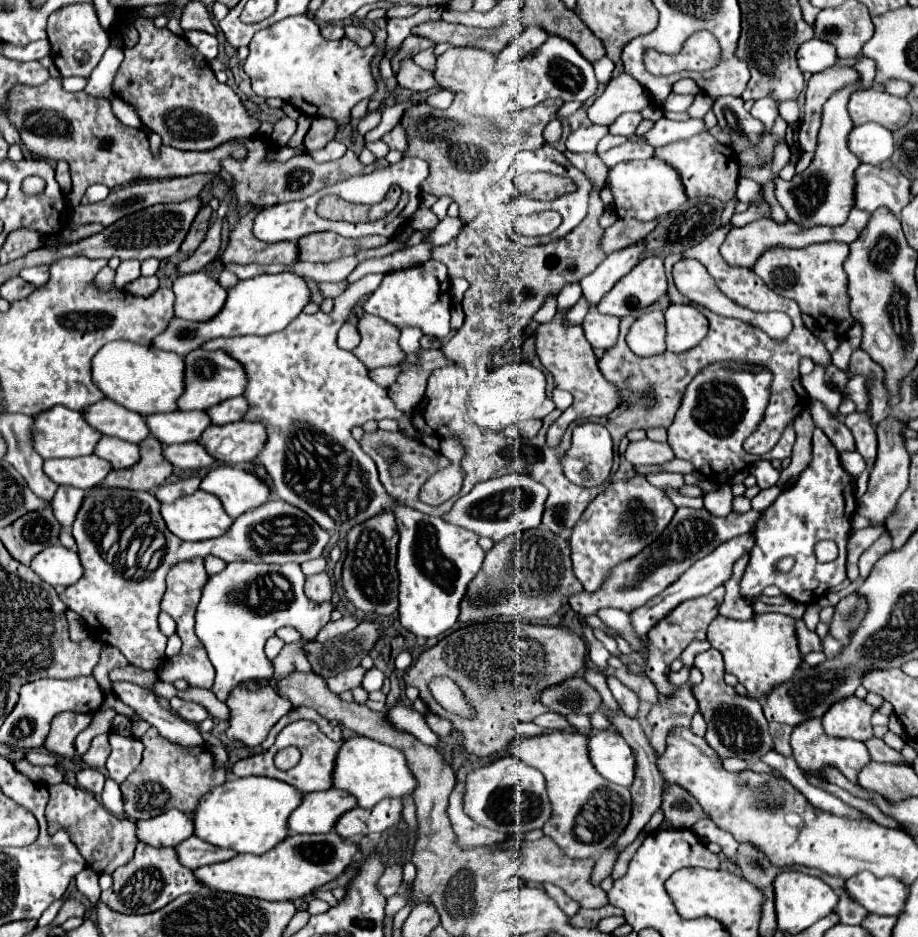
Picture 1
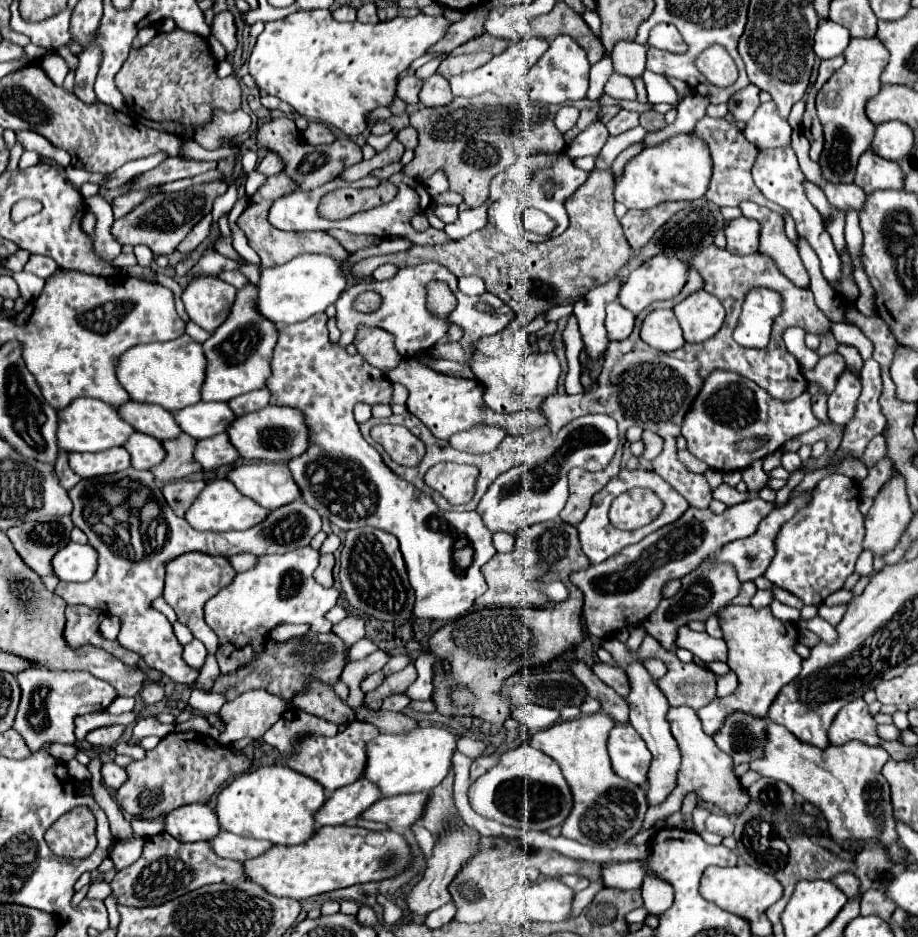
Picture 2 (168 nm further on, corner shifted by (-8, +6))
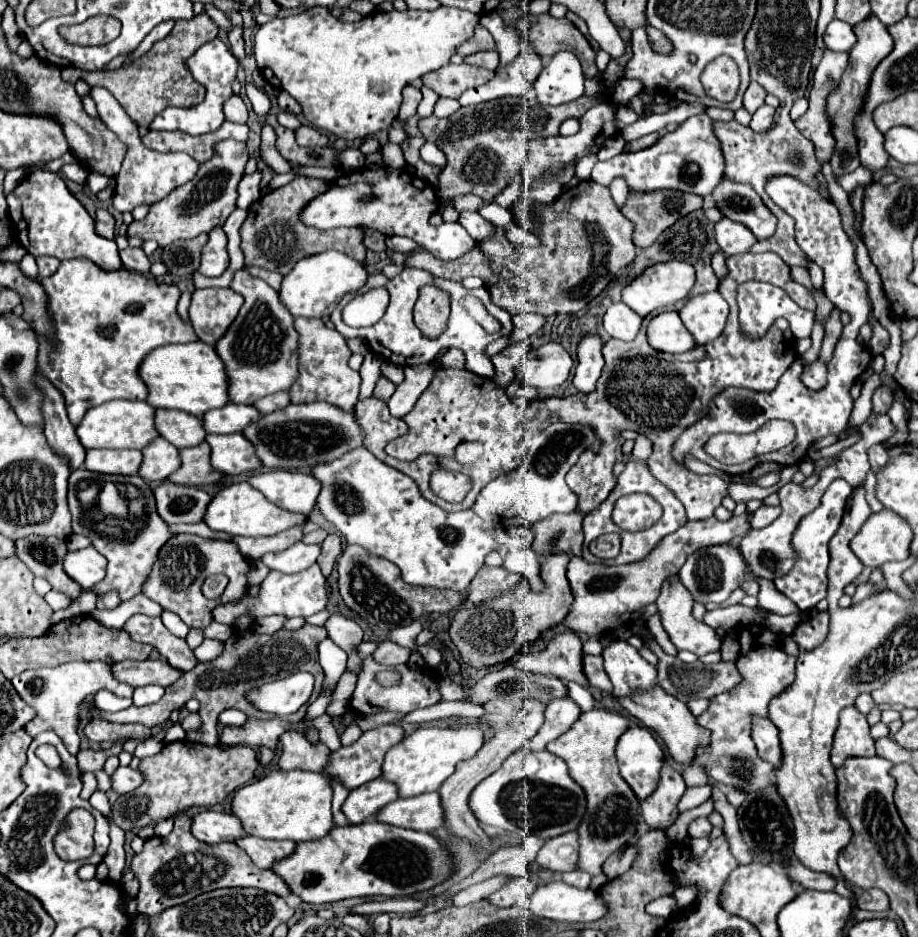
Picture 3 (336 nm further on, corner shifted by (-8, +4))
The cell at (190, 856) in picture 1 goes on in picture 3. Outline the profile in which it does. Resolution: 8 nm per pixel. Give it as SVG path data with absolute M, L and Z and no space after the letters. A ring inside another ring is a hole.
M258 836L240 838L240 840L236 840L236 844L240 844L240 848L244 848L248 852L252 862L264 870L272 868L278 860L282 860L284 856L290 856L296 850L296 842L292 842L292 840L276 842L276 840L264 840Z

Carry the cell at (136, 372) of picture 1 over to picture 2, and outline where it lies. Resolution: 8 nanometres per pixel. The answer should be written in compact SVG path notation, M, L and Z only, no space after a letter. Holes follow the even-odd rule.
M188 334L170 342L132 346L116 362L118 382L130 394L132 400L158 404L168 412L176 412L190 404L200 402L200 386L204 382L204 372L206 358L202 352L202 344L192 340Z

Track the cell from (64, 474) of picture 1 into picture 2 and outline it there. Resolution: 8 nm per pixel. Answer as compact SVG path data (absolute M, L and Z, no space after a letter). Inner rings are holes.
M112 448L96 454L68 454L68 464L82 478L96 478L126 470L130 458L124 448Z

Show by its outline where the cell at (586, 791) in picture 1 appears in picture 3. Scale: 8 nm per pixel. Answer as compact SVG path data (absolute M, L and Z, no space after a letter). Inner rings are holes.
M594 708L584 712L580 720L558 740L548 744L546 748L564 758L568 764L568 770L572 778L584 788L588 808L584 814L584 820L578 828L580 834L580 858L578 858L578 870L588 872L590 876L596 876L602 872L602 864L606 858L622 848L626 842L634 838L636 832L636 812L640 802L636 802L634 792L624 784L624 778L618 772L616 764L616 754L614 746L618 738L628 730L630 720L622 714L604 710L604 708Z

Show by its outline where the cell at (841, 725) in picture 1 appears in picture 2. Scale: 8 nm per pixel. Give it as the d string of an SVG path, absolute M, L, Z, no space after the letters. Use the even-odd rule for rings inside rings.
M856 698L836 714L832 726L828 728L828 738L832 744L860 740L870 746L876 746L880 744L876 726L878 724L870 714L868 704L862 698Z

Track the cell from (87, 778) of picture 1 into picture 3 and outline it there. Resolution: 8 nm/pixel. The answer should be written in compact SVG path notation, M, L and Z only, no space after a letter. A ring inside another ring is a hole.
M120 766L112 774L112 790L116 790L118 794L128 794L128 792L136 790L142 782L144 782L144 774L140 770L132 770L130 766L128 768Z

